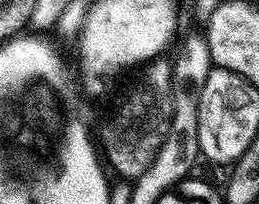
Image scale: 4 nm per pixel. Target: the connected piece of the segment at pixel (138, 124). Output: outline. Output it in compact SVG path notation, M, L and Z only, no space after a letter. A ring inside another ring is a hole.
M161 56L145 65L136 86L136 91L115 111L114 117L103 128L100 142L104 145L104 154L108 157L107 165L117 170L124 180L134 180L150 168L166 132L170 128L172 115L172 62Z

